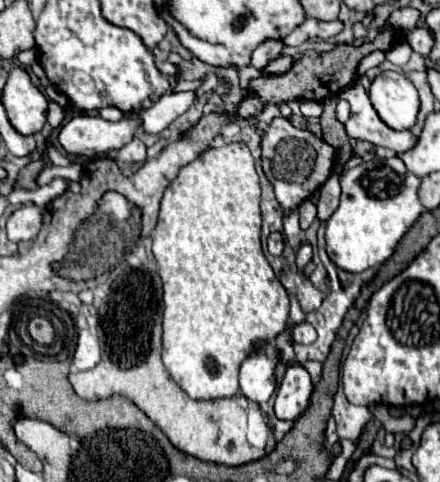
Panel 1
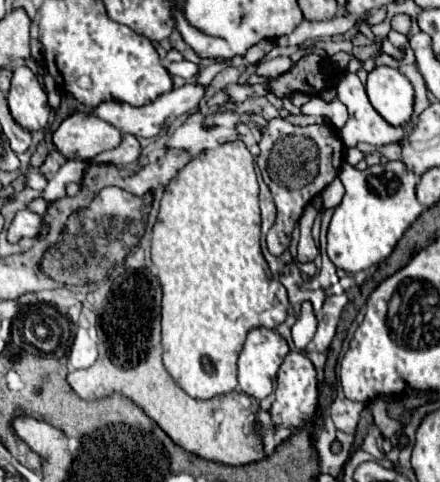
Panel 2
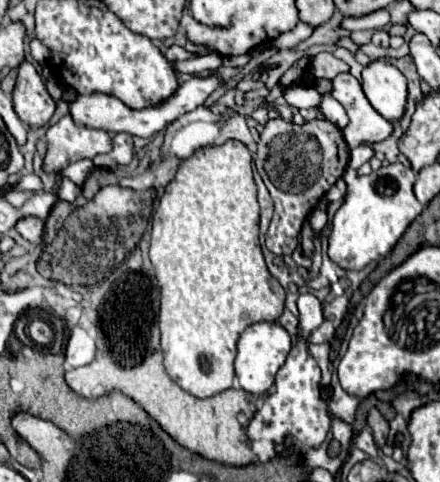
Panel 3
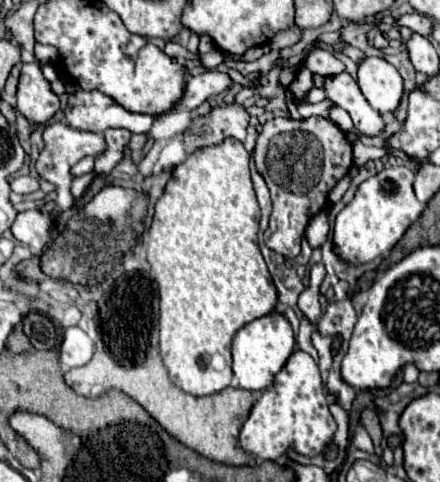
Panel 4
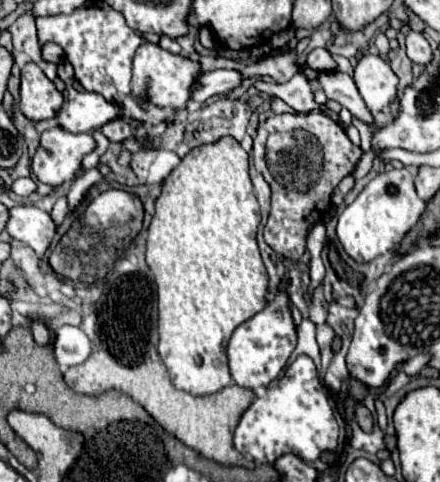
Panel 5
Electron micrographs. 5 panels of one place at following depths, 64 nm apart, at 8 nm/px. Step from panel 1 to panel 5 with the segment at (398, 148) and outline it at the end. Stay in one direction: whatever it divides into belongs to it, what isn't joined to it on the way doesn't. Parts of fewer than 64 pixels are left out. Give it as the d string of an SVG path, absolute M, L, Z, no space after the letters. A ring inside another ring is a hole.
M318 72L320 88L326 92L328 100L340 102L344 108L348 108L356 118L372 124L372 114L366 108L362 96L358 94L358 88L354 86L352 76L344 72Z

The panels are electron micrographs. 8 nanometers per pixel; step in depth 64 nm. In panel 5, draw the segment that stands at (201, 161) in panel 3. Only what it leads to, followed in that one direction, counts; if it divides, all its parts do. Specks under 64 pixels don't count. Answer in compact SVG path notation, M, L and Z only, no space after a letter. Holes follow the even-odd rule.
M222 136L218 142L204 144L204 146L198 146L194 150L190 150L180 160L180 164L162 182L160 196L156 198L156 212L154 212L152 222L148 226L146 264L152 270L156 286L158 286L158 332L160 332L158 352L160 352L162 362L168 368L172 384L176 388L180 388L180 390L184 390L184 392L190 392L194 396L204 396L204 394L214 394L214 392L222 390L224 386L232 384L232 378L230 378L230 372L228 372L228 360L226 360L228 338L230 338L230 334L234 332L234 328L238 324L242 324L244 320L252 318L256 312L260 312L260 308L264 308L264 292L268 288L268 274L266 274L266 268L262 264L258 244L256 244L256 230L258 230L259 224L259 204L254 193L254 186L252 186L250 176L248 176L248 154L240 146L240 142L236 138L232 138L232 136Z

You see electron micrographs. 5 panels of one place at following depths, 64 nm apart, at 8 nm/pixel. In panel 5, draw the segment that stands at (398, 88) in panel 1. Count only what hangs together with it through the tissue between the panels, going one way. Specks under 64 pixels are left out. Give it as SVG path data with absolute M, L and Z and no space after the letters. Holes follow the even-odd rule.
M364 54L354 68L354 82L370 110L382 110L396 98L398 78L388 62L376 54Z

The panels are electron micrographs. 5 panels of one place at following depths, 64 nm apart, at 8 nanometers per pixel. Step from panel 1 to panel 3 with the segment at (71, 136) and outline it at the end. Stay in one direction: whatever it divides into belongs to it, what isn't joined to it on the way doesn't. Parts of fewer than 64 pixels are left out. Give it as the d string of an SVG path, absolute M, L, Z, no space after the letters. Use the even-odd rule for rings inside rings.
M64 116L60 122L46 130L48 150L44 156L44 170L58 176L60 172L82 158L94 158L96 154L108 152L110 134L104 130L76 126L70 116Z

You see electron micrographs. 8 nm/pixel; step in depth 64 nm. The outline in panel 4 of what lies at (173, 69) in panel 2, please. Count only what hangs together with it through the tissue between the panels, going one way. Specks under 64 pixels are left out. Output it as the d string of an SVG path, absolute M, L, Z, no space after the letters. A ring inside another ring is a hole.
M214 48L214 50L210 50L208 54L204 54L200 60L202 60L202 64L204 64L206 68L216 68L224 58L222 58L222 52Z

